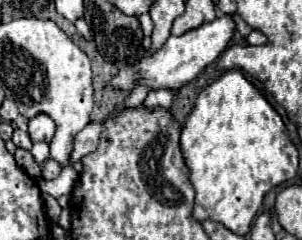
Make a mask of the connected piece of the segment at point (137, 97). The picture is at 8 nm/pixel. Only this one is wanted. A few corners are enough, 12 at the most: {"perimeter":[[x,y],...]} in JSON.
{"perimeter":[[138,83],[126,101],[126,107],[138,107],[144,103],[150,87]]}

